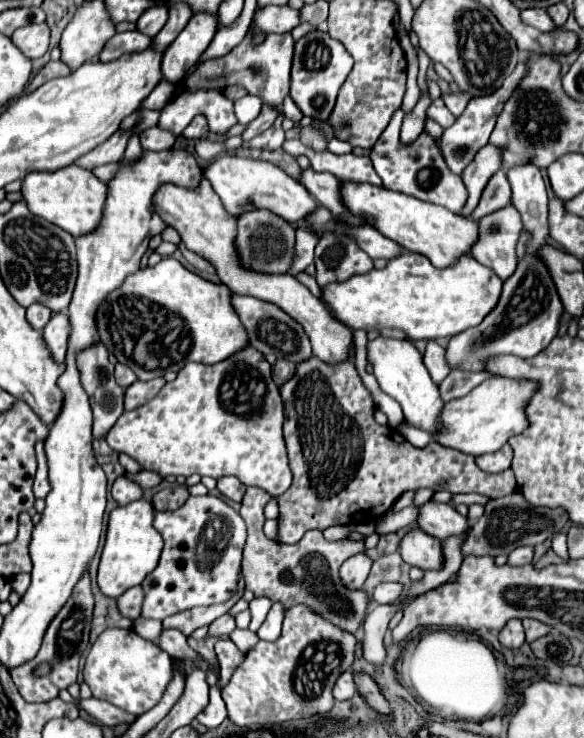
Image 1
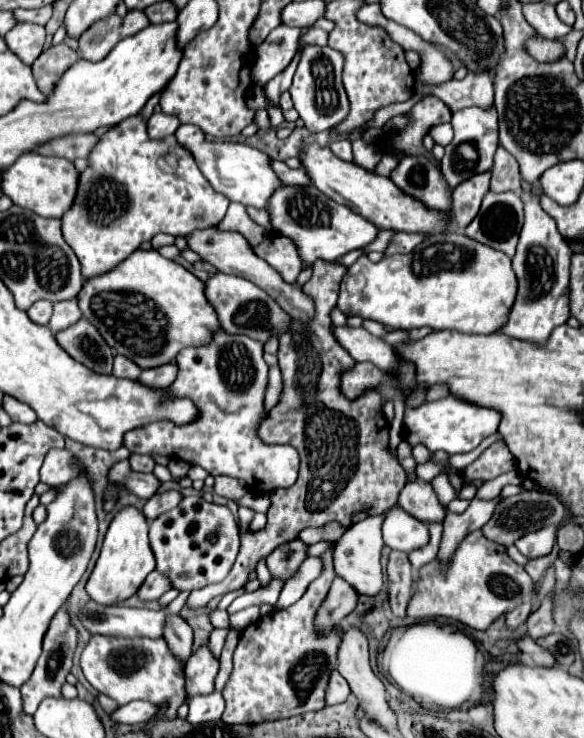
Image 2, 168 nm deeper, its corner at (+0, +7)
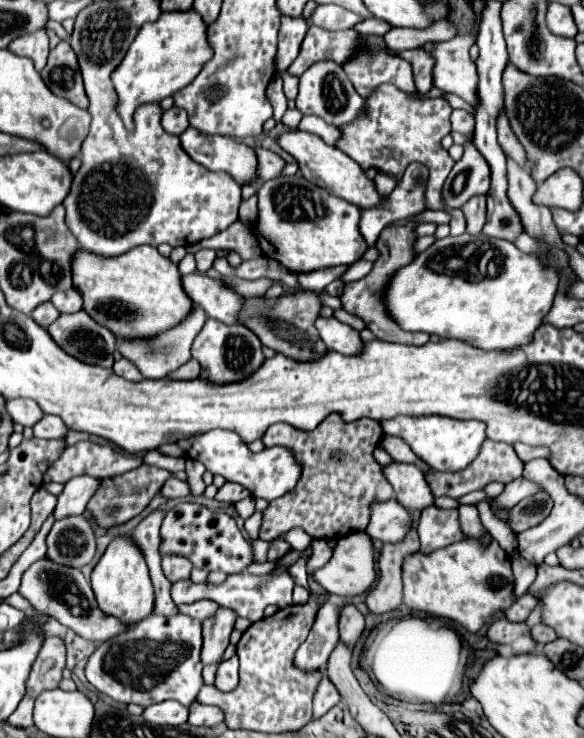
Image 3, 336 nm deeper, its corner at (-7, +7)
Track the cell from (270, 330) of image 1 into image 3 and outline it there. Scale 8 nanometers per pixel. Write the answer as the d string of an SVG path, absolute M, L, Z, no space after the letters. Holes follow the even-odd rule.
M190 273L182 275L182 289L194 303L202 305L208 317L226 325L238 323L236 313L240 311L240 303L244 303L244 299L222 285L222 281L210 279L200 273Z

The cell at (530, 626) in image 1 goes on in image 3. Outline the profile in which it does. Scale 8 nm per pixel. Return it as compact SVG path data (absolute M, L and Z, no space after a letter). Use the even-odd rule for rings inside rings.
M542 623L534 625L534 627L530 629L530 633L532 633L532 639L536 641L538 649L542 649L546 643L552 643L554 639L558 639L556 631L554 631L552 627L548 627L548 625L542 625Z

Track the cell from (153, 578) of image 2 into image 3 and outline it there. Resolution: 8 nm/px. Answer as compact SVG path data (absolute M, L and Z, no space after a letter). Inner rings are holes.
M164 555L162 557L162 569L170 581L176 581L180 577L190 577L192 563L180 555Z

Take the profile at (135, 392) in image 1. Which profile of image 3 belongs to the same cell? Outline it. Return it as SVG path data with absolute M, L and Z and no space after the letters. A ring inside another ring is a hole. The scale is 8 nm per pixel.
M190 359L176 373L172 373L172 379L196 379L196 377L200 377L200 363L196 359Z

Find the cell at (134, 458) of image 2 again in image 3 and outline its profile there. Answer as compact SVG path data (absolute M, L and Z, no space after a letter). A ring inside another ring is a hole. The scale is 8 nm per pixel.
M142 465L140 469L128 471L124 475L106 477L106 479L100 481L100 487L94 493L94 497L90 499L86 509L92 515L92 521L98 527L102 527L102 529L110 529L114 525L122 525L122 523L130 521L132 517L136 517L138 513L142 513L146 509L146 505L162 489L162 485L166 483L168 477L170 477L168 471L158 469L158 467L150 467L150 465Z

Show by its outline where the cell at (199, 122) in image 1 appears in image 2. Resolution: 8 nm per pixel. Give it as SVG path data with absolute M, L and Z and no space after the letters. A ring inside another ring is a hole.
M181 125L177 129L175 137L177 137L177 141L181 141L181 145L185 145L195 155L195 161L197 161L201 173L211 181L211 187L215 191L223 193L229 201L243 203L245 207L267 209L271 195L277 189L285 187L285 183L275 175L275 171L271 167L271 157L255 147L233 145L233 161L223 161L223 145L219 145L219 159L217 159L217 151L215 151L215 155L207 153L209 143L205 143L201 129L197 129L195 125Z

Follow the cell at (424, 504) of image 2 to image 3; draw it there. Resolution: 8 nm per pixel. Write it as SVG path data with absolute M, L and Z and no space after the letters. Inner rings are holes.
M392 461L382 467L384 477L394 487L396 501L406 509L422 511L428 505L434 505L432 491L424 485L424 473L414 463L400 463Z

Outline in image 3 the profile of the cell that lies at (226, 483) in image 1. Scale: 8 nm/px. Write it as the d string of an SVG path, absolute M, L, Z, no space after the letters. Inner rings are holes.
M224 483L224 487L220 487L220 489L218 489L218 493L216 493L216 497L214 497L214 499L216 499L216 501L220 501L220 503L234 505L234 503L238 503L238 501L246 499L246 497L250 497L248 489L240 487L240 485L234 485L234 483Z

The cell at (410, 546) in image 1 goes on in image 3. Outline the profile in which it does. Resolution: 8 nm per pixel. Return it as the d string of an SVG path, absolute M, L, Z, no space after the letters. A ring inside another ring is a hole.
M388 499L388 501L372 503L366 533L372 539L396 543L404 537L404 533L408 533L410 523L412 521L408 517L408 511L396 499Z

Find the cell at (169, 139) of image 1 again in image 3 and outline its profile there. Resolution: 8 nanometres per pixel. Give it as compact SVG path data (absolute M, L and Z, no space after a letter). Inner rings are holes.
M172 107L168 111L164 111L162 115L162 127L172 133L172 135L180 135L188 129L188 115L184 109L178 109L178 107Z

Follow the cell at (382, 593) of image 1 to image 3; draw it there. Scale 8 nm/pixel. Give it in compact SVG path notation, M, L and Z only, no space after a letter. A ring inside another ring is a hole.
M362 531L362 533L352 533L346 535L344 539L338 539L338 545L334 549L332 559L316 569L312 573L312 579L330 595L340 595L340 597L354 597L360 593L366 593L374 581L376 581L376 565L374 565L374 547L370 537Z

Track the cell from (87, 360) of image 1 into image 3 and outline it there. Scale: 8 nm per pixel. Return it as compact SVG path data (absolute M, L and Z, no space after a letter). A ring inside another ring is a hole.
M62 313L46 331L62 351L78 361L112 367L116 335L108 327L96 323L88 313Z

